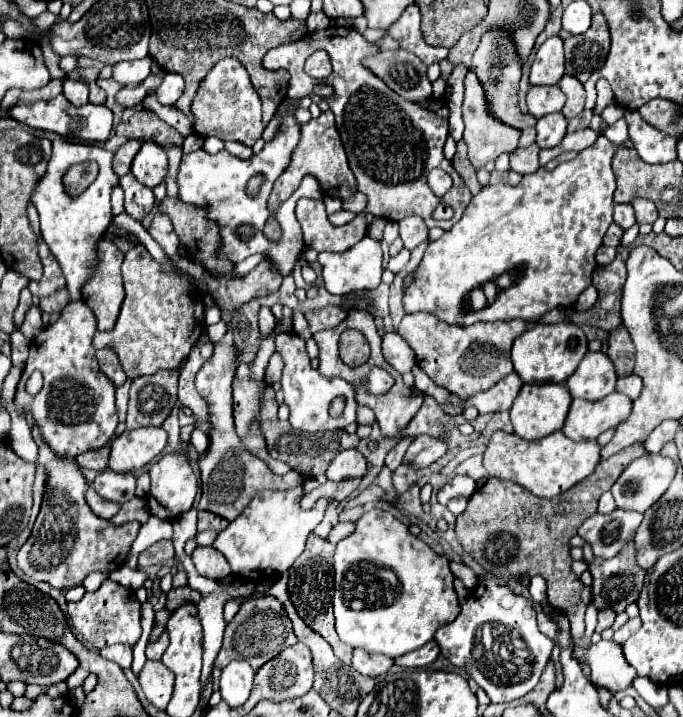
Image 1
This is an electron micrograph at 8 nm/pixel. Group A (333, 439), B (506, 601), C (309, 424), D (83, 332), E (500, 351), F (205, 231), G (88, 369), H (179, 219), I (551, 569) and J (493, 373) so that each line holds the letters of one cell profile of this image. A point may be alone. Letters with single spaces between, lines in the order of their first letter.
A
B
C
D G
E J
F H
I

